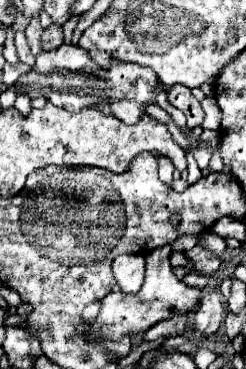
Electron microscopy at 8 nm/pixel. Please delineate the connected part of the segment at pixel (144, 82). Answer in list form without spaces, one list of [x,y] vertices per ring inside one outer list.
[[[60,45],[56,51],[42,51],[36,55],[36,63],[32,67],[36,73],[58,75],[58,85],[50,89],[50,103],[68,111],[80,111],[84,107],[96,107],[100,113],[108,113],[118,117],[124,123],[136,123],[144,113],[146,103],[154,103],[154,87],[160,85],[156,75],[148,69],[140,69],[134,63],[112,63],[110,71],[96,69],[96,65],[88,59],[88,53],[78,45]]]

